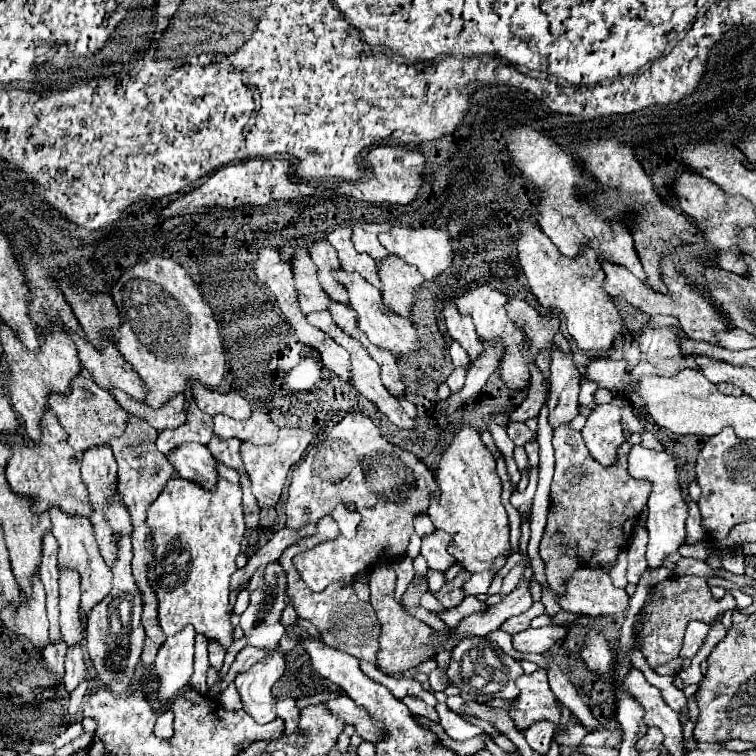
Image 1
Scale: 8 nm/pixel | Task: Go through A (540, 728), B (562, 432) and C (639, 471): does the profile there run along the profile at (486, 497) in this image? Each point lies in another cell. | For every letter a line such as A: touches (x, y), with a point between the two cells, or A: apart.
A: apart
B: apart
C: apart

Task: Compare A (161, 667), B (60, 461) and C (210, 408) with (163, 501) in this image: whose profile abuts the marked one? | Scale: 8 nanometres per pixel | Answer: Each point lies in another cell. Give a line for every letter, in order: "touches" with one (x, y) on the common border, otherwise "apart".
A: touches (183, 627)
B: apart
C: apart

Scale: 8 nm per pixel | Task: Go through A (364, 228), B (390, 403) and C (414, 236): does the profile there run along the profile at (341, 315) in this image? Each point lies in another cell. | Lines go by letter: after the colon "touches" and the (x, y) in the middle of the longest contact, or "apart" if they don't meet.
A: apart
B: touches (341, 327)
C: apart

